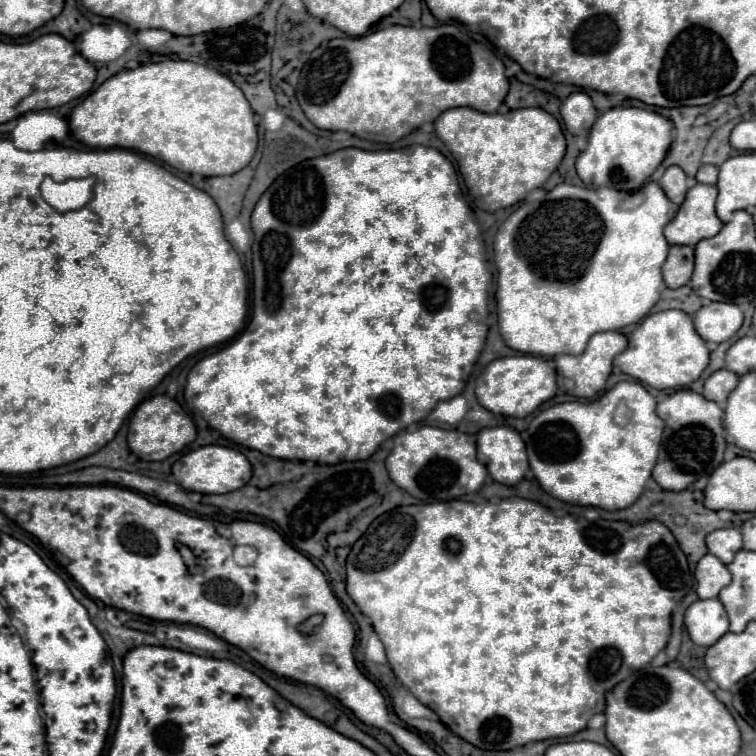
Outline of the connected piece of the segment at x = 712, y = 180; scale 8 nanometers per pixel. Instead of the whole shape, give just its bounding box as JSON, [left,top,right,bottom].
[696,165,718,185]

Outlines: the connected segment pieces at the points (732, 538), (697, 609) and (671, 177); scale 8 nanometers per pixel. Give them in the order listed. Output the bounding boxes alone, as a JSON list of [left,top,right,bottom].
[[706,529,742,563],[684,599,728,647],[660,167,688,205]]

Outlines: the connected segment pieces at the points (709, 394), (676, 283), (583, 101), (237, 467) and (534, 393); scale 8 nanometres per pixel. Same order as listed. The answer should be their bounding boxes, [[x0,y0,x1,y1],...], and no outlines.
[[704,369,738,403],[662,245,694,289],[560,91,598,137],[172,445,252,495],[476,355,556,417]]

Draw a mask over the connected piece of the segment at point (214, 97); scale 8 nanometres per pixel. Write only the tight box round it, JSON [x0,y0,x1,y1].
[68,61,258,177]

